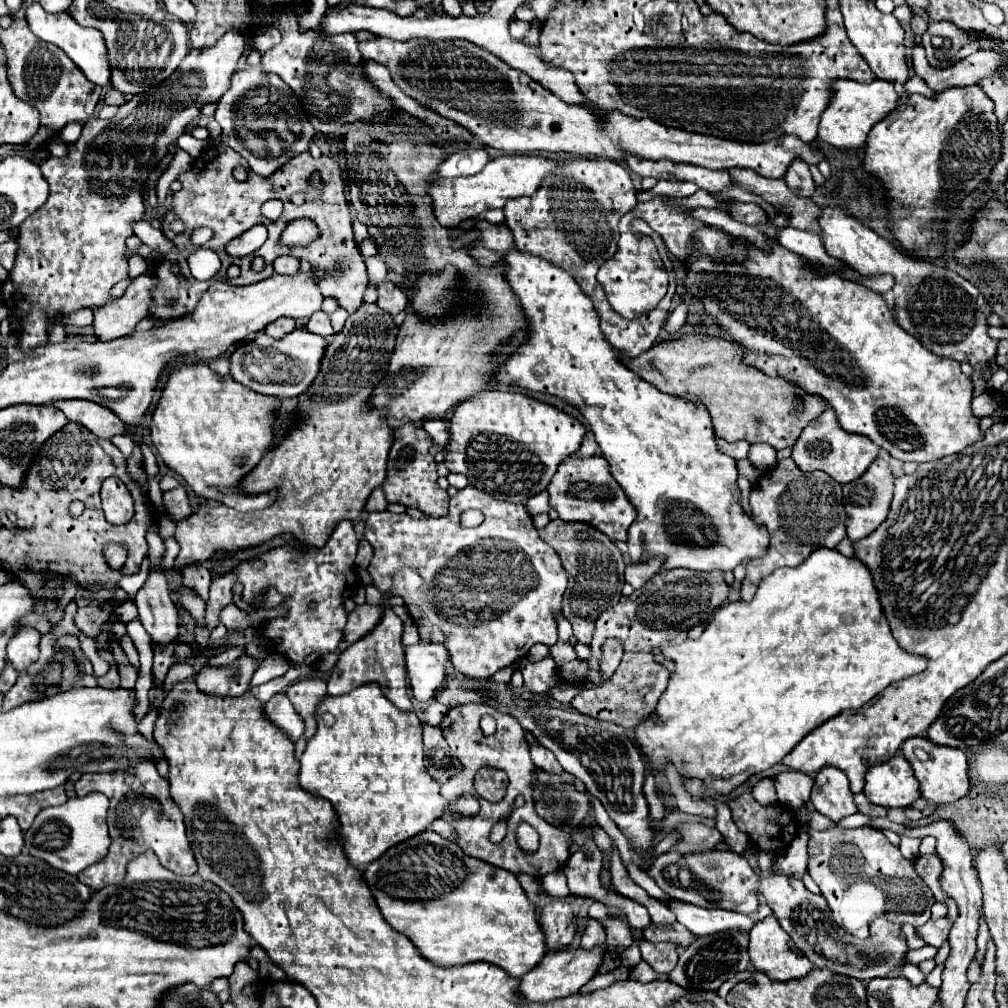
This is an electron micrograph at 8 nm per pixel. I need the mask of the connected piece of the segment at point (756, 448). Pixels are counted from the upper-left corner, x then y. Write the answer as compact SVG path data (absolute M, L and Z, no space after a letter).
M751 444L751 450L749 450L749 462L757 468L757 470L761 470L761 472L765 472L765 470L769 470L771 466L775 466L777 464L777 458L775 458L775 450L771 448L771 446L767 446L767 444Z

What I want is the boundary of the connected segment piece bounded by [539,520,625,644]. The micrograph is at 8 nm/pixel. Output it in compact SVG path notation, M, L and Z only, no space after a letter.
M553 520L543 530L539 530L539 538L559 554L569 576L561 614L573 624L573 636L579 642L589 644L599 614L605 608L615 606L621 598L621 588L625 584L625 558L611 540L587 524L563 524L561 520Z

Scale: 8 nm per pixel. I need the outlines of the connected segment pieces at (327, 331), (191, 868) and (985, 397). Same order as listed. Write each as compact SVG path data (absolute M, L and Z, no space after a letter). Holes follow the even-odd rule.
M317 310L317 312L309 318L309 322L307 322L305 328L307 328L309 332L319 334L319 336L331 336L331 334L333 334L333 326L331 326L331 322L329 322L329 316L327 316L325 312L321 312L321 310Z
M143 760L135 768L123 768L123 770L103 772L95 776L83 774L75 782L75 792L77 796L87 796L89 792L103 792L111 802L109 820L107 820L109 836L111 836L109 854L107 858L85 868L77 876L91 890L101 890L109 884L119 884L123 880L127 862L147 850L153 850L159 862L175 874L185 876L197 872L197 864L185 834L183 814L179 806L173 802L173 798L169 796L169 782L163 776L159 776L155 762ZM137 824L139 824L139 834L137 834Z
M983 392L981 396L975 396L975 398L973 398L973 414L975 414L975 416L983 418L983 416L993 414L995 410L997 410L997 402L995 402L993 394Z

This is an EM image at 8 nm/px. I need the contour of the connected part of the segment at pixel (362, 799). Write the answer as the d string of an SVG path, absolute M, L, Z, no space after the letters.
M377 684L359 686L359 688L355 688L353 692L349 692L349 694L345 694L345 696L335 696L335 698L327 696L327 698L319 704L319 708L317 708L317 732L315 732L315 736L307 742L307 748L305 748L303 756L301 756L299 780L301 780L301 788L303 788L303 790L307 790L307 792L311 792L311 794L317 794L317 796L323 796L323 798L327 798L327 800L333 804L335 812L337 812L337 816L339 816L339 818L337 818L337 820L339 820L337 836L339 836L339 840L341 840L341 844L343 844L343 852L345 852L345 856L347 856L347 860L349 860L351 866L361 868L363 864L371 864L371 862L377 860L383 852L387 852L391 846L395 846L395 844L399 844L399 842L405 842L405 840L409 840L409 838L425 832L425 830L431 830L431 824L433 824L435 820L443 818L447 812L453 814L455 818L471 818L471 816L477 816L477 812L479 812L479 802L475 800L473 794L461 794L461 796L457 798L457 802L447 802L447 800L441 796L439 784L431 778L431 774L427 772L427 766L425 766L422 730L423 728L421 728L421 722L419 722L417 714L415 714L415 712L401 712L399 708L395 708L395 706L383 696L383 692L381 692L381 688L379 688Z

